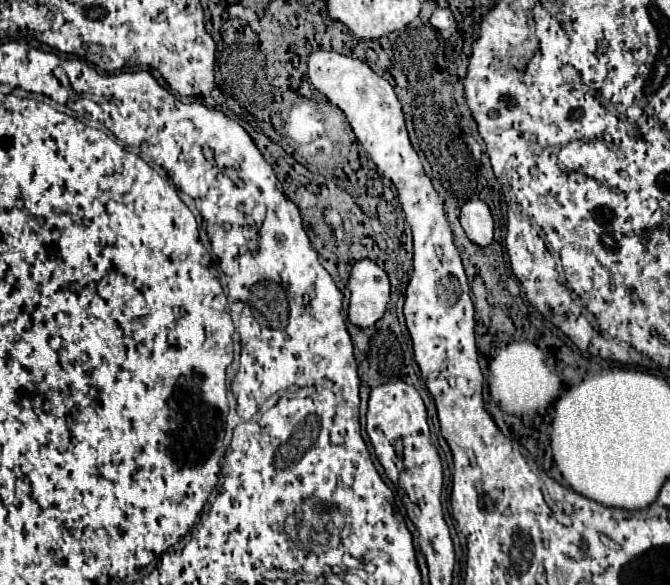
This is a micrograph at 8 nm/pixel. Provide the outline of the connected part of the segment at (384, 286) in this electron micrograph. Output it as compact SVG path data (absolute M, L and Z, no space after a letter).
M372 260L356 262L348 278L348 288L352 292L348 308L352 324L368 328L382 318L390 300L390 282L388 274L380 266Z

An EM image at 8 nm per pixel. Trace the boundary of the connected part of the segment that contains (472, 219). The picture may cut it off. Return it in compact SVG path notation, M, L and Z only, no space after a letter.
M468 200L460 208L460 224L466 232L466 236L478 244L488 246L494 236L494 220L490 214L490 208L482 200Z

